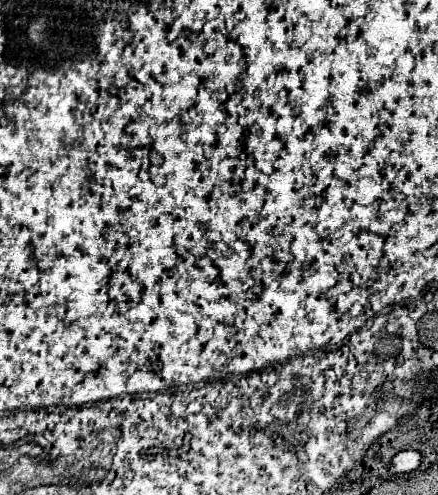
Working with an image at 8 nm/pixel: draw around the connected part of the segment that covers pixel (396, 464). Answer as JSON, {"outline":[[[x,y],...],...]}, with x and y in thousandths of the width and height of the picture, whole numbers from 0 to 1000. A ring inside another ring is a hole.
{"outline":[[[927,907],[927,911],[909,911],[895,931],[890,931],[890,952],[895,956],[941,956],[954,947],[963,919],[945,907]]]}

